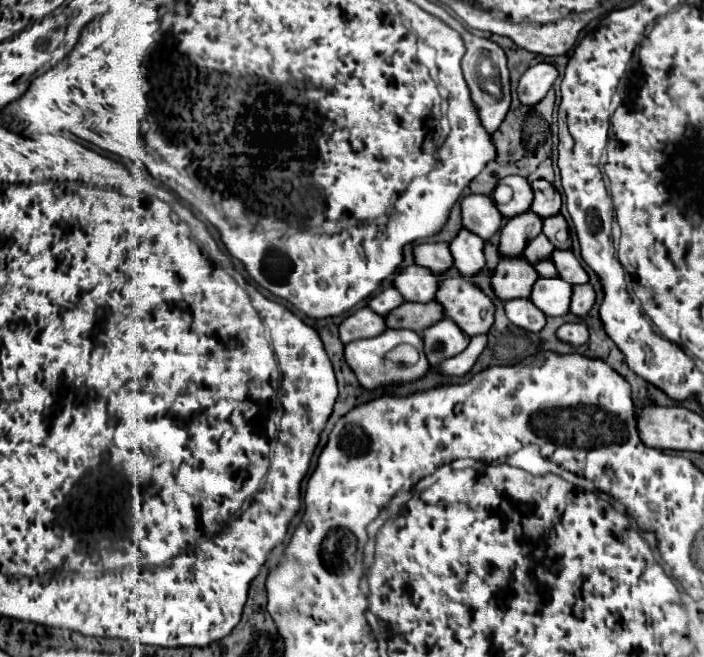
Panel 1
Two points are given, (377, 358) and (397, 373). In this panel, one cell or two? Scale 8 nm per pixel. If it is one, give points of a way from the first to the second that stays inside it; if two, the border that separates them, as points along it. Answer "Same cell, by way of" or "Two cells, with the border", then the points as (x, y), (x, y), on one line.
Same cell, by way of (383, 371)

